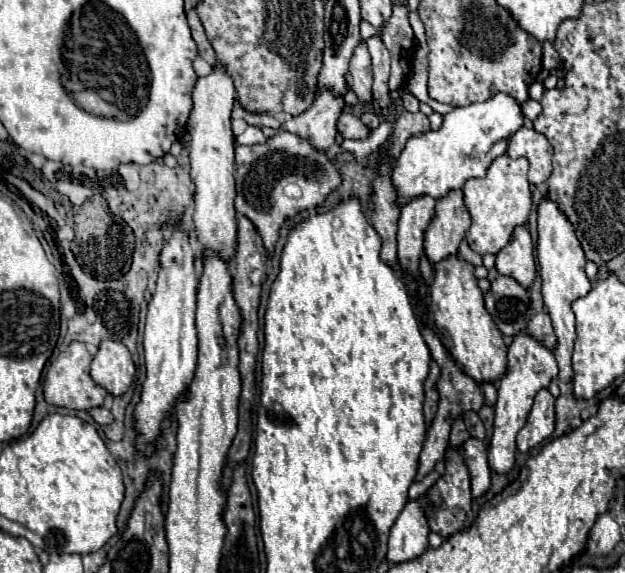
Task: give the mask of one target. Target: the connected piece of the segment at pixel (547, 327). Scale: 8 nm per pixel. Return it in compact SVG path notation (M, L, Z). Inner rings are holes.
M545 310L535 314L535 318L527 324L527 332L537 340L541 340L549 350L557 350L557 336L553 334L553 322L549 314L545 314Z

